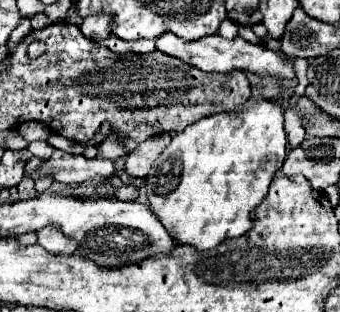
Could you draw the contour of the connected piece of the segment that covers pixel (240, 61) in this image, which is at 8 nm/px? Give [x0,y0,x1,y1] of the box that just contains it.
[157,32,295,78]

